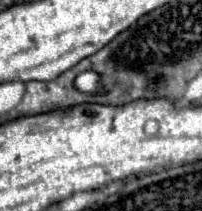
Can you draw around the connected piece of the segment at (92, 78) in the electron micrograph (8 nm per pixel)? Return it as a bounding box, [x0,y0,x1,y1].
[74,70,102,94]

